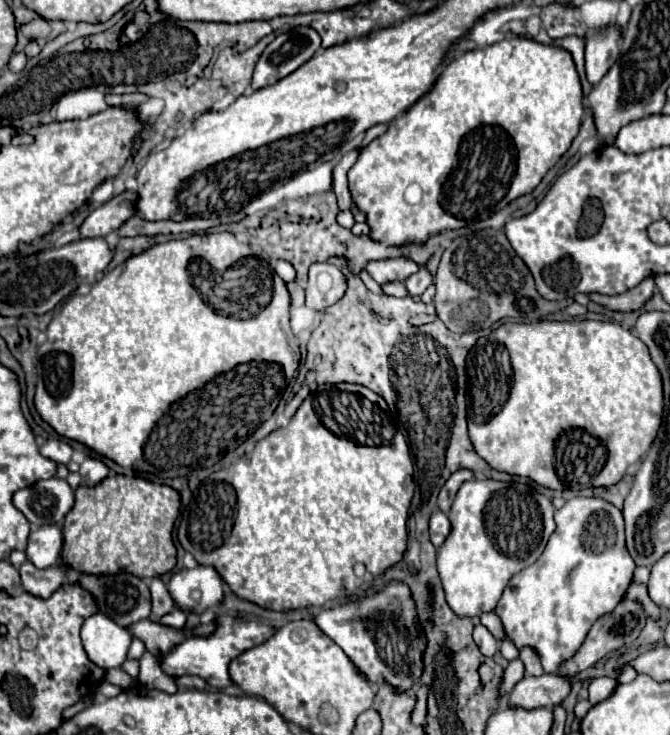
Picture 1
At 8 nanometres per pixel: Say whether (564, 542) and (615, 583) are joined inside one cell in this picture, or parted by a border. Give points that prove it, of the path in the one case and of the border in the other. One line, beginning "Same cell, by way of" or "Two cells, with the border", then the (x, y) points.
Same cell, by way of (594, 568), (613, 585)

